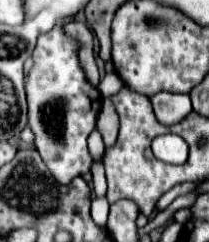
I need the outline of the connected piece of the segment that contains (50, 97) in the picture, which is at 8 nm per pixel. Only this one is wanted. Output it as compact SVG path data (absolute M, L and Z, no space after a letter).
M63 25L53 27L41 35L31 57L25 77L29 127L35 133L35 147L57 183L67 185L73 177L85 175L91 169L91 155L87 151L87 137L95 129L101 109L101 93L89 85L77 59L79 43L63 33Z

